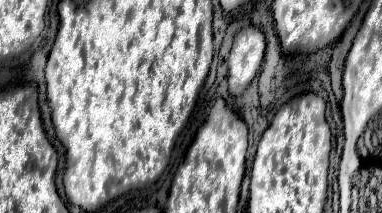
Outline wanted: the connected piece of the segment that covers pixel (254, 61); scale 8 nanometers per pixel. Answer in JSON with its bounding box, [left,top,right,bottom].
[229,26,265,96]

